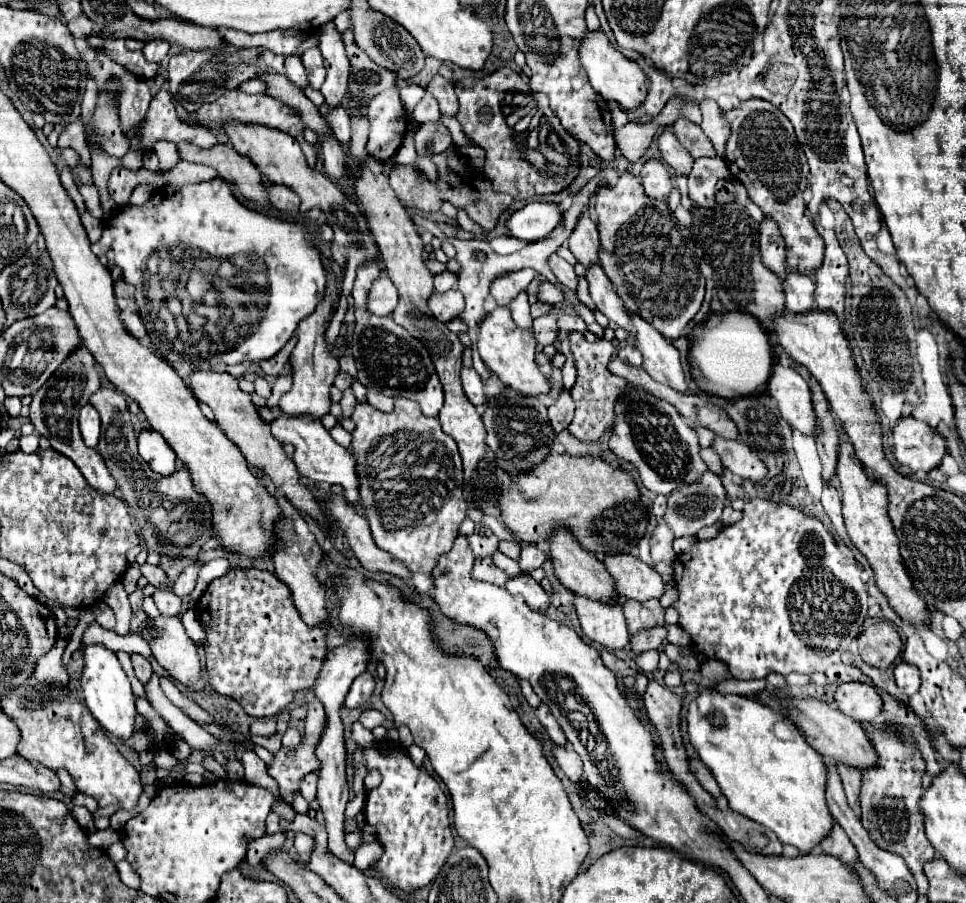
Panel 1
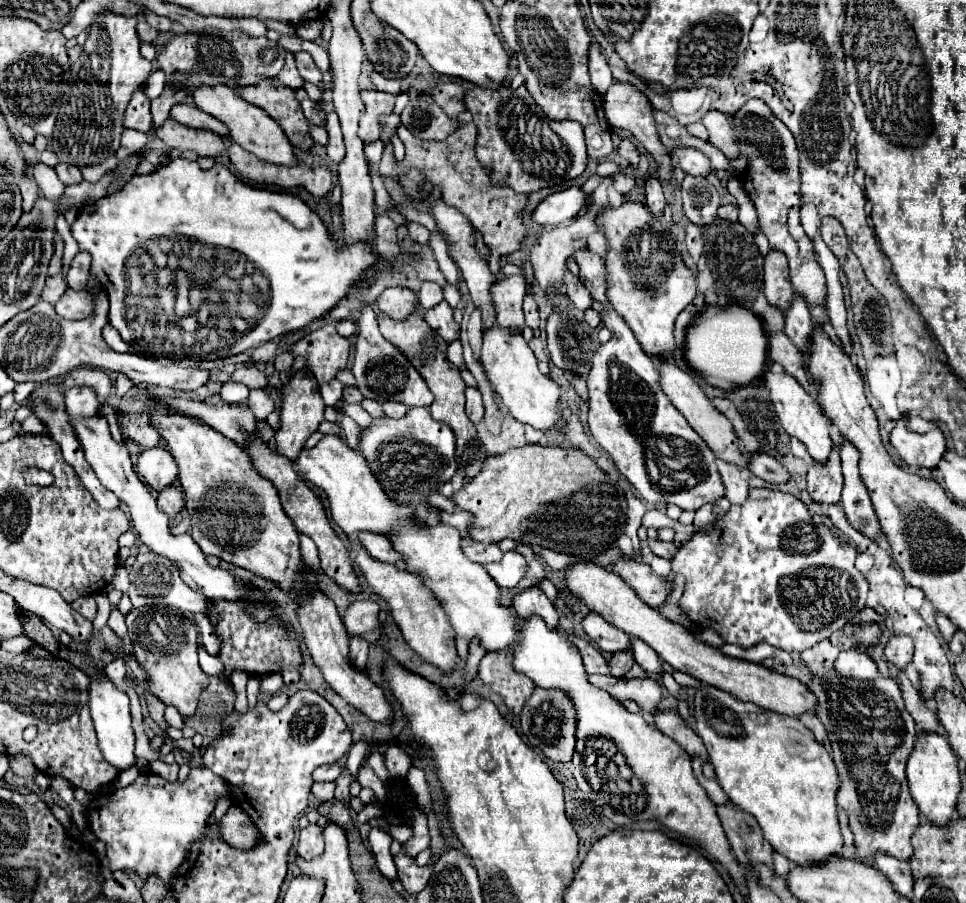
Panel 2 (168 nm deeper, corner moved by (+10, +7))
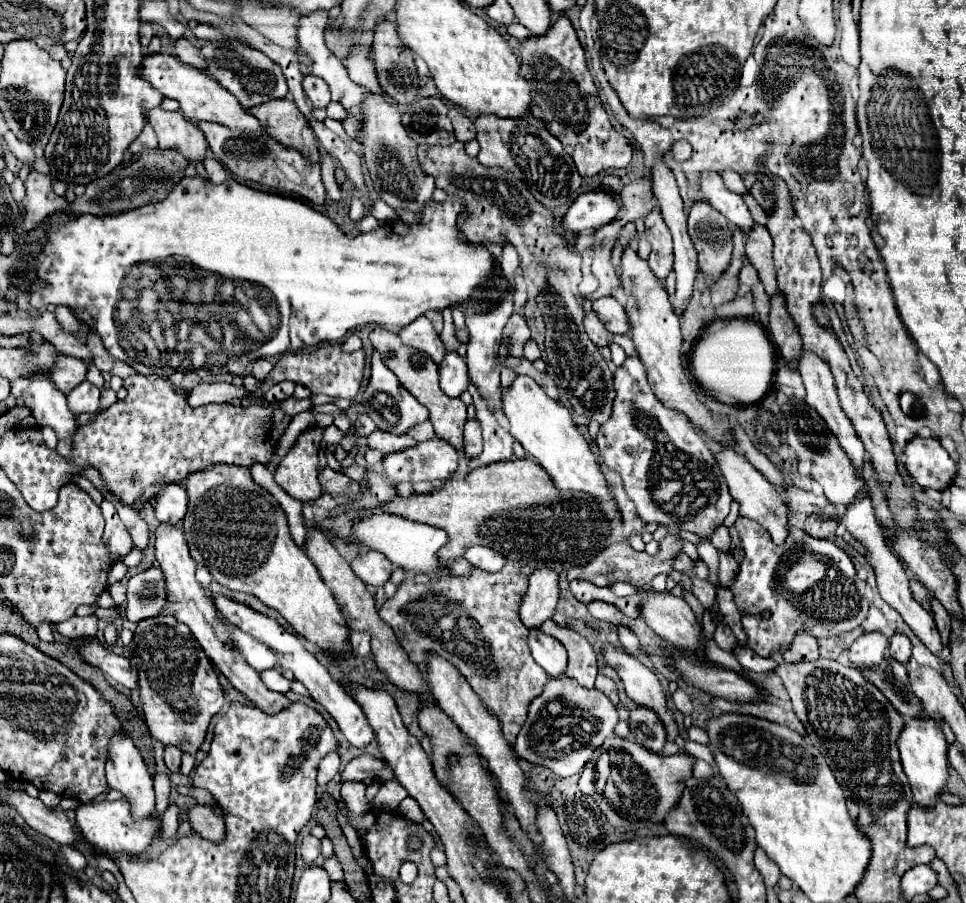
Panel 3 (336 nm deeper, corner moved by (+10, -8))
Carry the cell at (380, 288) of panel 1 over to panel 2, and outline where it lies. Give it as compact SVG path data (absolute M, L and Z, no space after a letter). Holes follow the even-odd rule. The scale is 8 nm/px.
M394 286L394 288L386 288L380 298L378 298L378 308L390 316L392 320L406 320L418 306L418 294L408 290L408 288L402 288L402 286Z

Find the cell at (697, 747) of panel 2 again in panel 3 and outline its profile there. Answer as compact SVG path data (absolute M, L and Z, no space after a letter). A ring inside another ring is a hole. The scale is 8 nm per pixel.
M648 707L634 709L628 723L632 729L632 737L640 745L644 745L656 753L662 753L662 749L668 741L666 739L666 727L652 709L648 709Z

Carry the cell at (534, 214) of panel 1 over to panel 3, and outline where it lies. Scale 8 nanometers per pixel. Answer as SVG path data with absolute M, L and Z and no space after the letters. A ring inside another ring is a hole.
M606 191L582 193L572 203L568 213L562 217L560 225L564 231L572 231L572 233L598 229L606 223L612 223L616 219L618 209L620 209L620 203L612 193L606 193Z

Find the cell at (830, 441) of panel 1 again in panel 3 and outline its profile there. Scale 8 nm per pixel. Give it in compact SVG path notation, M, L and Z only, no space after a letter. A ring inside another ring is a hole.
M810 515L810 517L806 519L804 531L810 533L812 537L824 539L824 537L828 537L828 535L834 535L834 533L836 533L836 527L838 527L838 521L832 519L832 517L830 517L830 519L824 519L824 517L820 517L820 515Z

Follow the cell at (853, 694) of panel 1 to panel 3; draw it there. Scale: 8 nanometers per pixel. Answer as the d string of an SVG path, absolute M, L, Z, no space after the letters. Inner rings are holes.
M864 633L860 639L856 639L848 651L848 663L850 667L864 671L870 667L876 667L884 661L884 651L888 647L888 639L880 633Z

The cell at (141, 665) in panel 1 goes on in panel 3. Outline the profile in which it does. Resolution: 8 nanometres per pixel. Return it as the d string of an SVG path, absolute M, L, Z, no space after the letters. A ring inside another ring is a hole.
M166 745L164 747L164 763L170 771L180 771L180 757L182 757L182 751L174 745Z

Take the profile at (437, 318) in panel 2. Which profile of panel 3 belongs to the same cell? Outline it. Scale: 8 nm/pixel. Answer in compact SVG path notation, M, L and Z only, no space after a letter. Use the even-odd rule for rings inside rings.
M446 351L444 363L440 363L440 387L450 397L458 397L468 387L466 361L456 351Z

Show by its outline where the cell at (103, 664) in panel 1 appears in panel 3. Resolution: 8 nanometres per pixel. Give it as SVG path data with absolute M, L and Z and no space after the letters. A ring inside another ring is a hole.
M116 731L110 737L108 745L108 761L106 761L106 779L110 789L116 789L124 793L124 797L132 805L132 815L134 819L142 819L154 813L154 789L152 789L152 777L144 765L144 759L140 751L134 747L132 739L124 731Z

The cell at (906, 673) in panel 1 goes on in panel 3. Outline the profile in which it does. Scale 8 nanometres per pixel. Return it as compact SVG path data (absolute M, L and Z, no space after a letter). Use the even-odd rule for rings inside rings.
M894 635L892 639L890 639L890 647L888 647L888 653L890 653L890 657L894 657L898 663L902 663L902 665L906 665L908 663L908 659L910 659L910 639L906 637L906 635Z

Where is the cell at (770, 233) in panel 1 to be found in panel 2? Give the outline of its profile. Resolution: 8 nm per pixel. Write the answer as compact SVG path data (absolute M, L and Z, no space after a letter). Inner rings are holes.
M770 252L764 258L764 296L768 304L782 314L788 310L788 304L792 304L794 288L790 282L788 260L784 260L780 252Z

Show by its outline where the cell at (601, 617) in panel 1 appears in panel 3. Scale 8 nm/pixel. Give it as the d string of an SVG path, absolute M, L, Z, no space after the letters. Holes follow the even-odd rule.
M608 643L602 649L602 655L604 655L606 665L610 665L622 679L626 695L632 701L654 709L666 725L668 741L674 741L678 735L678 725L672 717L672 711L666 705L666 697L664 697L664 691L660 687L656 675L646 665L642 665L638 659L630 657L628 653L624 653L622 649L618 649L612 643Z

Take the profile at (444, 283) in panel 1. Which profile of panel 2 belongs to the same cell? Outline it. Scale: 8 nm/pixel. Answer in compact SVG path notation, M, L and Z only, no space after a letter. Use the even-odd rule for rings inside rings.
M424 282L424 284L422 284L422 290L420 290L420 306L422 306L424 310L430 310L430 308L434 308L440 300L444 300L442 288L440 288L438 284Z

